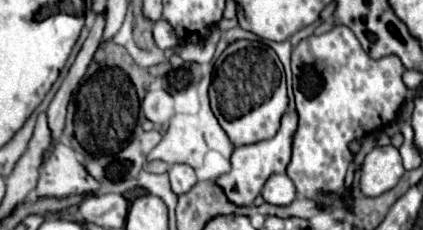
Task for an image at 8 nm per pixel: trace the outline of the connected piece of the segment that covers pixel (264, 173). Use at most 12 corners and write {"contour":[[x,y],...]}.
{"contour":[[296,112],[274,138],[234,148],[214,180],[236,206],[252,206],[264,182],[286,170]]}

